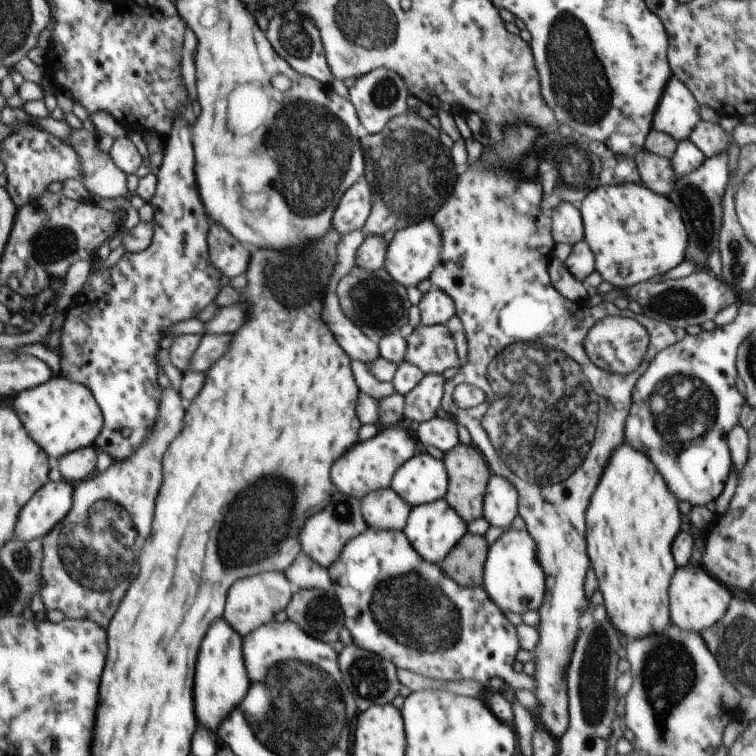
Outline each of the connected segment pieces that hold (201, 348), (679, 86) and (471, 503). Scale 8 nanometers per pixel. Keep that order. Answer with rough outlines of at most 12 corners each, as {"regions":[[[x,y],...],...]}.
{"regions":[[[230,333],[202,336],[192,371],[207,371],[230,348]],[[672,76],[653,116],[653,129],[677,143],[701,121],[700,105]],[[472,444],[443,459],[445,499],[468,524],[483,518],[492,472]]]}

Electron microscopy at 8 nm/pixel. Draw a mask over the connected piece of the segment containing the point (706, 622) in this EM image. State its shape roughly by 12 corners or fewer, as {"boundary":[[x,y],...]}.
{"boundary":[[678,567],[669,586],[672,624],[700,633],[732,594],[704,567]]}

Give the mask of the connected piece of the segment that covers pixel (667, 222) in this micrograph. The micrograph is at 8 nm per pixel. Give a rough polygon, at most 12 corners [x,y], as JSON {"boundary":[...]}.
{"boundary":[[642,182],[579,204],[595,270],[615,287],[684,259],[677,206]]}

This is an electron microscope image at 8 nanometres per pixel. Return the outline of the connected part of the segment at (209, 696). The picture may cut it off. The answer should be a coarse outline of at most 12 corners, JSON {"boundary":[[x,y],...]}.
{"boundary":[[222,617],[196,662],[194,708],[216,734],[245,700],[243,638]]}

